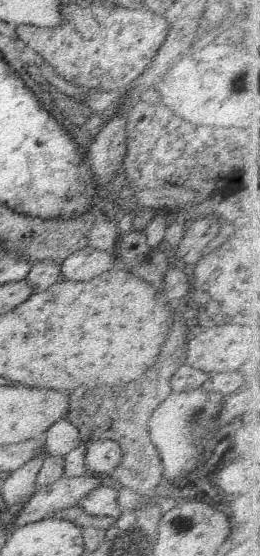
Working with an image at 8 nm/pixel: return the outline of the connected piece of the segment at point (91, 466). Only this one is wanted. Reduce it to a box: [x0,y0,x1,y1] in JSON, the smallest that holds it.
[84,439,122,475]

